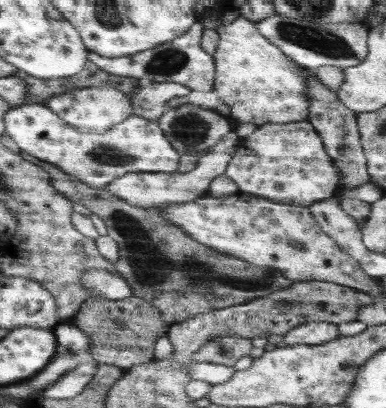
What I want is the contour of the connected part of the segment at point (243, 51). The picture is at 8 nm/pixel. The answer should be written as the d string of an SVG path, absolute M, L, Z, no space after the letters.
M238 16L230 25L217 30L218 46L214 50L215 83L213 92L223 104L230 106L232 117L242 123L254 123L260 126L266 123L291 123L308 120L309 98L305 93L305 78L301 75L302 66L288 58L272 45L251 21Z

